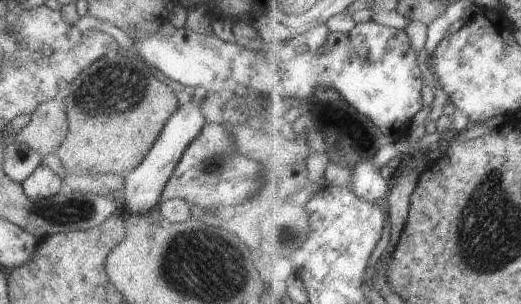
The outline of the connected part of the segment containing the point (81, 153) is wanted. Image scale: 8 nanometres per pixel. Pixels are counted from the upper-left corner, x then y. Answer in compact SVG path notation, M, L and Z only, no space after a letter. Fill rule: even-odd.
M102 56L95 60L95 62L91 62L89 66L86 66L79 74L73 79L73 82L69 83L67 86L67 96L63 98L63 104L65 105L65 112L67 117L68 130L65 138L61 141L59 148L57 148L55 155L59 158L62 166L67 170L75 173L83 173L83 174L103 174L103 173L113 173L120 174L124 170L131 170L134 166L137 166L143 157L146 155L146 151L153 146L155 140L159 136L161 129L165 126L165 122L167 119L177 110L177 99L175 99L175 94L173 94L173 90L163 82L160 82L151 74L151 67L146 64L144 60L141 58L137 58L137 56L111 56L111 58L107 58L107 56Z

